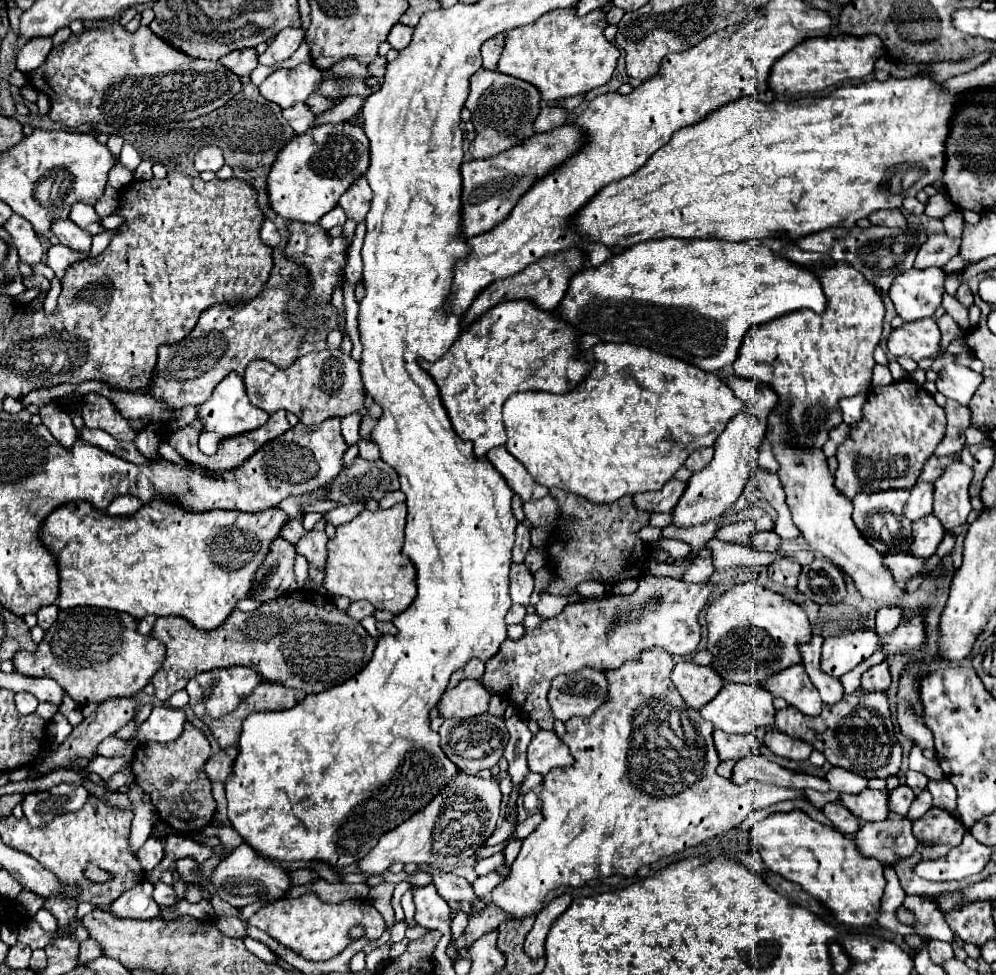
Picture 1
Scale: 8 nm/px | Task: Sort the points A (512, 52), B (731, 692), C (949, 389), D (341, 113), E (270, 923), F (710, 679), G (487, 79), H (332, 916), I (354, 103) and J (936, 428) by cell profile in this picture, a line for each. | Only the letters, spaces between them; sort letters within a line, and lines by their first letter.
A
B
C
D I
E H
F
G
J

